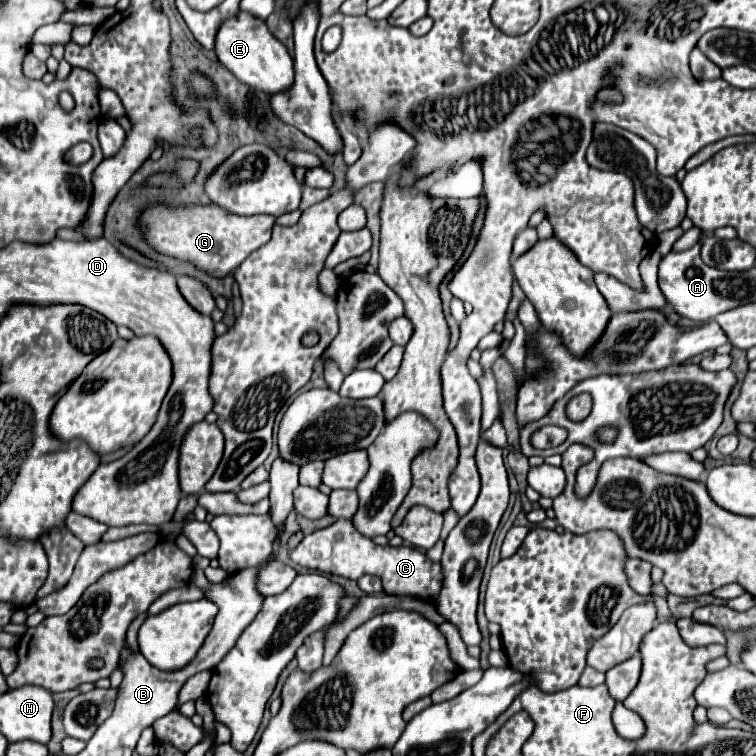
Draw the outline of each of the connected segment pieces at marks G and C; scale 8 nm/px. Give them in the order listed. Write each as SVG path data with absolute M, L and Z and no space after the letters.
M153 204L139 216L139 228L147 244L151 244L155 252L189 262L213 278L225 278L251 252L255 252L265 242L269 242L273 224L275 224L275 218L271 216L247 218L247 216L235 216L229 212L225 214L225 210L215 204L177 206L177 208L167 204Z
M337 520L335 524L305 536L301 544L291 552L291 560L303 568L343 576L349 580L357 580L365 574L379 576L383 580L385 594L391 596L415 596L435 602L443 584L443 570L439 562L429 560L413 546L377 546L373 540L367 540L349 520Z

